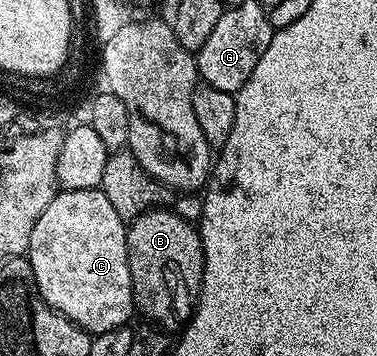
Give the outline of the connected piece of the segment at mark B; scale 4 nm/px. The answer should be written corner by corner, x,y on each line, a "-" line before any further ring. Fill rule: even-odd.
168,207
151,209
128,225
128,262
132,276
132,303
141,318
163,327
179,330
188,324
200,298
200,284
204,270
204,252
200,242
200,230
193,222
182,219

